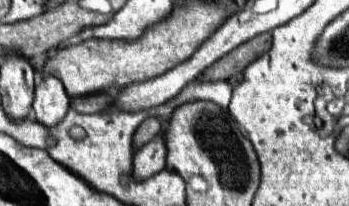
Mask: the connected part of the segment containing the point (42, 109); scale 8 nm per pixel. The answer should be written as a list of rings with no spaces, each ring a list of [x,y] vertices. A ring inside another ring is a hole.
[[[47,76],[41,80],[41,84],[35,86],[35,102],[33,102],[33,114],[35,120],[47,128],[57,126],[69,110],[69,96],[65,94],[63,84]]]

